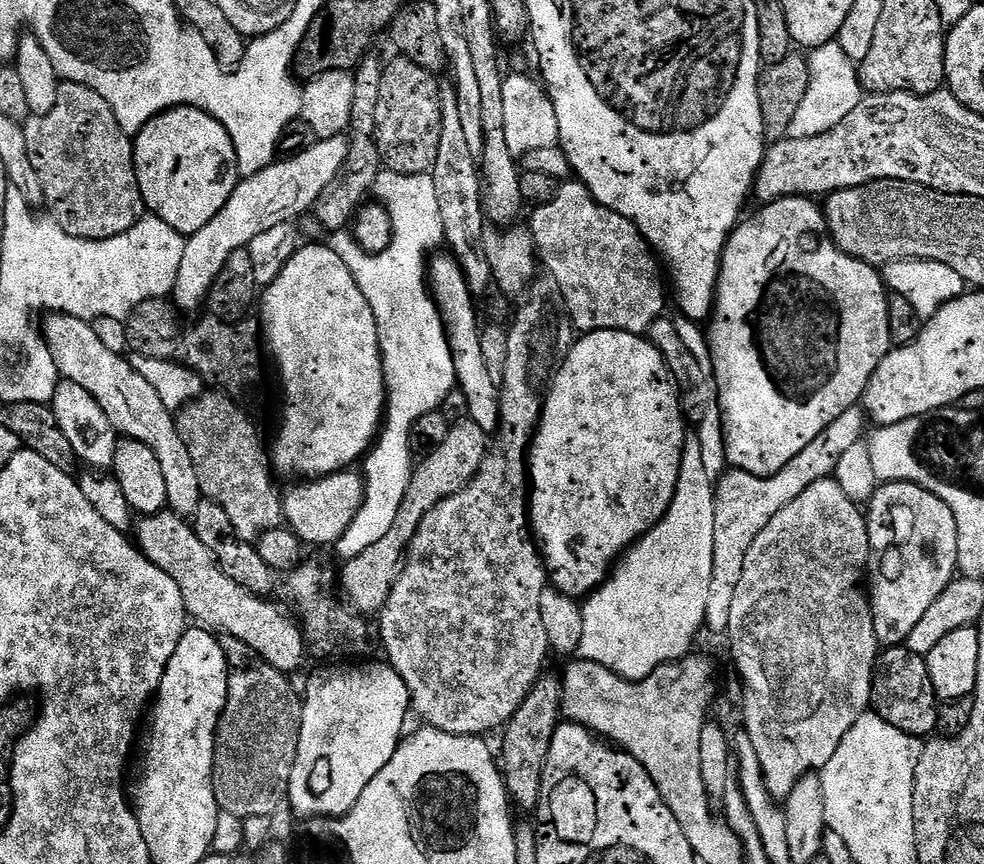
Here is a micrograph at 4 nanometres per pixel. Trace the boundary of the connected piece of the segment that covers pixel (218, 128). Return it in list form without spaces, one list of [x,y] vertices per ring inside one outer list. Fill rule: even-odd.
[[[169,108],[146,122],[144,129],[135,133],[134,151],[145,209],[185,238],[202,230],[226,206],[242,179],[226,126],[197,108]]]

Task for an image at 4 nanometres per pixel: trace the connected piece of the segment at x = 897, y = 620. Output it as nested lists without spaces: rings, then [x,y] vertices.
[[[903,482],[881,483],[866,505],[866,519],[870,538],[870,603],[876,639],[884,646],[900,646],[926,610],[934,606],[934,598],[957,575],[958,522],[942,498],[922,486]]]

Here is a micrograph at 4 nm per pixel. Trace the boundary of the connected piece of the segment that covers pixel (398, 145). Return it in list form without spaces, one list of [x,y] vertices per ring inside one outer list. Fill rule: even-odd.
[[[403,58],[395,59],[387,61],[382,90],[378,94],[376,145],[380,151],[380,163],[389,172],[423,176],[431,173],[438,158],[442,88],[436,85],[437,77],[422,66]]]

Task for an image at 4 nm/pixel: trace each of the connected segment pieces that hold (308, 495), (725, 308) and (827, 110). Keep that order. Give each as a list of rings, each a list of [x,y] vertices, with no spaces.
[[[345,470],[333,476],[321,476],[300,482],[297,488],[283,493],[284,518],[287,527],[305,545],[335,545],[346,534],[346,530],[358,514],[364,501],[365,479],[359,471]]]
[[[784,196],[781,200],[774,200],[757,209],[749,220],[741,219],[733,228],[724,247],[724,256],[720,259],[720,280],[716,284],[714,319],[711,321],[713,324],[710,368],[714,373],[718,411],[724,425],[724,455],[727,463],[733,469],[748,471],[752,475],[772,476],[778,474],[792,458],[798,457],[798,454],[818,438],[836,418],[840,418],[846,410],[863,401],[864,392],[868,389],[874,370],[878,370],[882,358],[886,358],[894,347],[894,329],[893,316],[888,312],[890,292],[883,275],[873,265],[857,256],[846,254],[836,245],[832,231],[828,228],[828,217],[815,199],[807,196]]]
[[[839,42],[824,44],[820,48],[811,49],[807,57],[810,66],[810,86],[806,86],[806,98],[802,98],[802,106],[794,113],[794,122],[790,122],[788,136],[798,138],[814,138],[818,134],[826,134],[854,110],[862,99],[859,75],[855,71],[848,72],[850,61]]]

